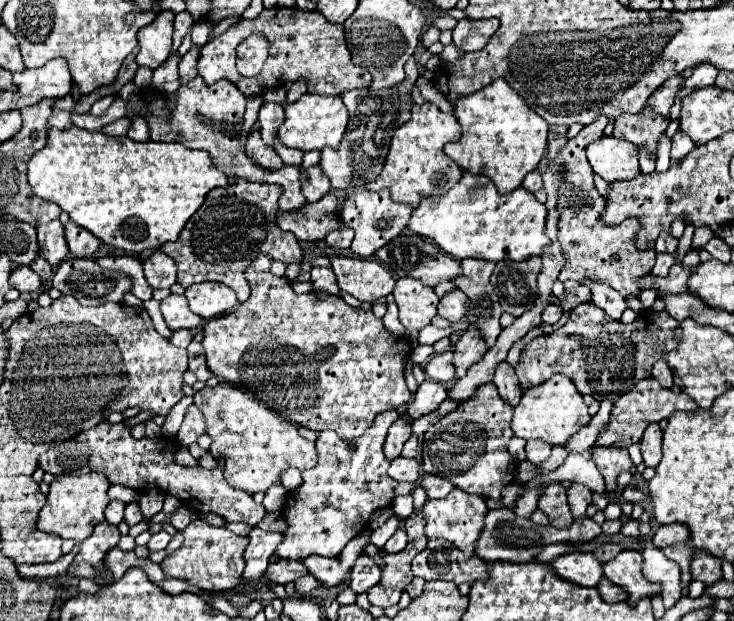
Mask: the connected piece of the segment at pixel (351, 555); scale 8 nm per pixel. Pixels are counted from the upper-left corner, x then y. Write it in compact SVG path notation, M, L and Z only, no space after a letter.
M361 531L357 537L353 537L345 549L341 551L339 557L321 557L319 555L310 555L303 560L313 577L321 581L323 587L337 587L345 575L351 571L355 559L363 553L365 545L369 545L369 531Z

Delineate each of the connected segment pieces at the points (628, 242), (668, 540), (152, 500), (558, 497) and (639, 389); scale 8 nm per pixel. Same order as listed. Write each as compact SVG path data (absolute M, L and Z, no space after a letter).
M599 115L591 125L585 125L577 137L569 139L567 147L563 149L563 163L567 163L567 183L571 185L571 191L561 191L559 195L559 241L567 259L563 271L559 273L559 281L565 283L567 279L583 281L587 277L597 277L627 297L637 295L637 279L651 273L651 263L655 263L655 249L639 251L635 247L635 235L639 229L637 221L623 221L619 227L607 227L599 221L605 199L593 185L593 171L585 157L585 145L599 139L607 123L609 119Z
M671 523L671 525L663 525L655 531L653 535L653 543L655 547L667 547L667 545L675 545L675 543L689 543L691 539L691 531L687 525L683 523Z
M147 491L147 493L143 493L143 495L139 497L139 507L141 507L143 517L149 519L149 517L153 517L155 513L159 513L161 507L163 507L163 499L165 499L163 491Z
M553 483L543 489L539 497L539 509L551 517L551 525L555 527L567 527L573 521L573 515L567 505L565 487L561 487L559 483Z
M645 379L643 383L637 383L629 393L623 393L613 403L609 425L603 429L603 433L601 433L603 437L599 437L595 445L603 445L603 447L631 447L633 443L641 441L641 435L643 435L643 431L645 431L645 427L649 423L657 423L661 419L667 419L667 415L671 415L671 411L677 411L677 409L679 411L691 411L691 409L697 409L697 405L685 393L677 395L671 389L661 387L659 381Z

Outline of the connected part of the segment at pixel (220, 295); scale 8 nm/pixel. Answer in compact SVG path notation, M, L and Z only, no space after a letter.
M213 281L187 287L185 297L189 301L189 309L203 319L211 319L219 313L231 313L237 307L235 293L227 285Z

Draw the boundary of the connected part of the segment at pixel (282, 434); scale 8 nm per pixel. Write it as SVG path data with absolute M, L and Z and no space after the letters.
M219 379L215 387L197 391L195 405L205 415L207 435L213 439L209 453L213 457L225 457L225 479L231 487L243 489L253 495L259 491L267 491L267 487L271 487L273 483L279 483L281 471L285 471L287 467L305 471L315 465L315 443L299 435L299 425L287 419L279 419L275 411L271 411L233 383L225 383Z

